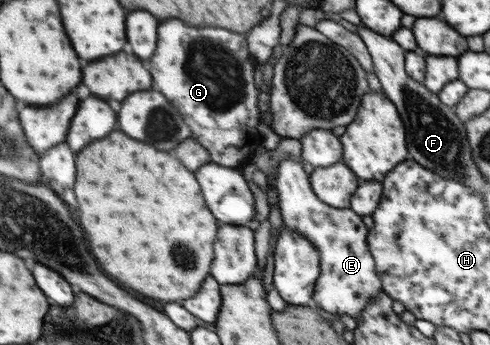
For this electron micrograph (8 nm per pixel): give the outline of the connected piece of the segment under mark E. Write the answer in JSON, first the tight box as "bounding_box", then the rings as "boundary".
{"bounding_box":[275,160,383,321],"boundary":[[[281,160],[275,185],[284,225],[307,236],[321,256],[321,275],[317,278],[312,295],[315,306],[327,313],[348,315],[359,321],[361,313],[369,307],[379,292],[383,292],[383,282],[368,250],[368,228],[363,224],[363,215],[350,207],[337,209],[321,201],[312,189],[311,177],[303,170],[303,162]]]}

